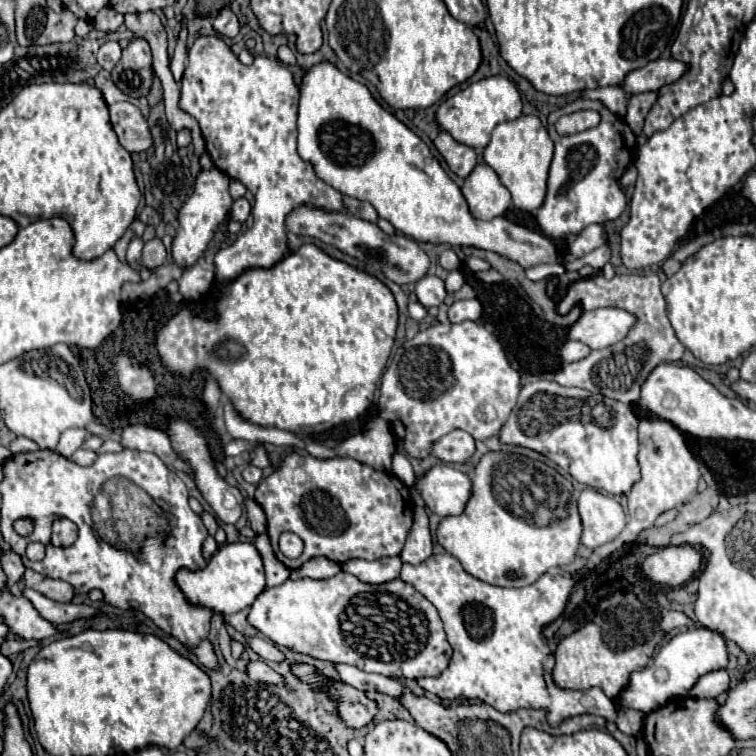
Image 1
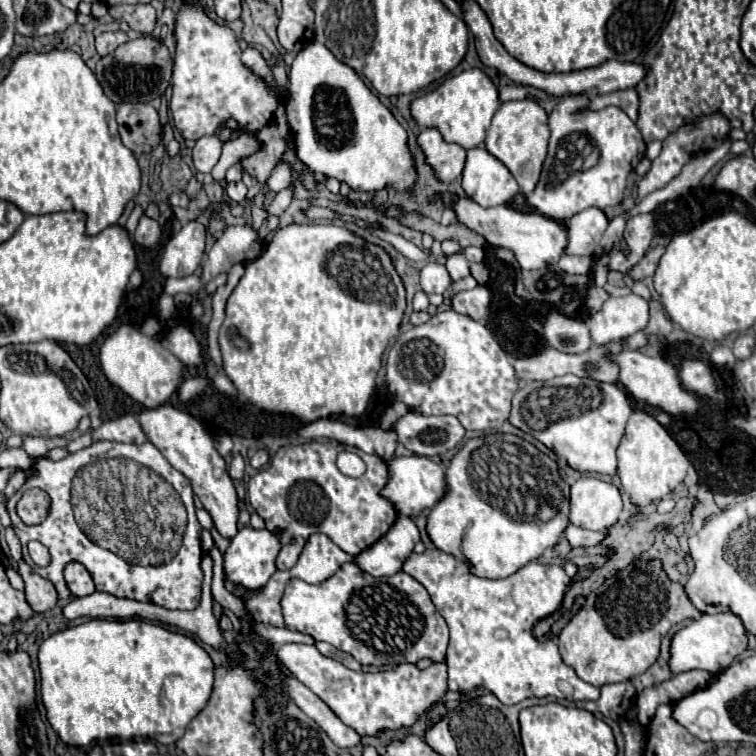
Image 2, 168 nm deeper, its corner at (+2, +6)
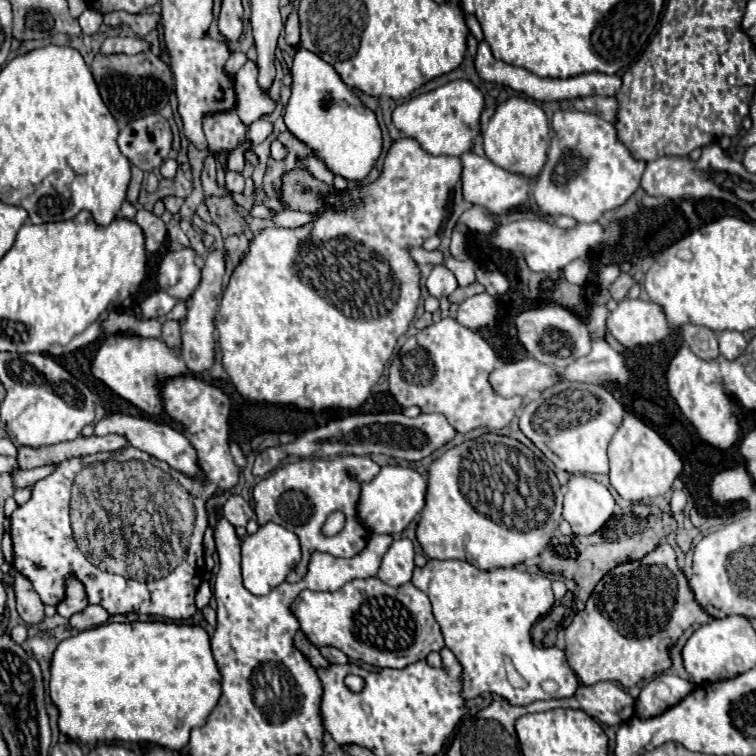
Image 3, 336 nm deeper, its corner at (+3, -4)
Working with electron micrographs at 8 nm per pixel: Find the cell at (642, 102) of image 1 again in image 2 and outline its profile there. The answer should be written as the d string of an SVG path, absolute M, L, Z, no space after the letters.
M623 89L623 91L613 91L607 95L599 95L595 99L591 99L591 105L597 109L615 105L621 111L625 111L633 121L637 119L637 109L639 109L639 95L635 89Z

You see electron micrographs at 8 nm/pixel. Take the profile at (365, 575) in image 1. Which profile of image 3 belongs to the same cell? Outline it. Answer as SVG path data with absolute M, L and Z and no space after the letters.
M398 537L386 551L382 565L378 569L378 577L390 587L400 587L412 579L412 571L414 571L414 545L408 537Z

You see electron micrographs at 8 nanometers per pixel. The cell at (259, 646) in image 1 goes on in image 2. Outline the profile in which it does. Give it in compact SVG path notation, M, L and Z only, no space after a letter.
M281 645L277 659L287 671L309 687L325 705L359 735L377 737L383 731L407 729L447 693L447 663L433 663L427 669L417 669L413 663L401 663L391 671L351 671L343 663L325 657L315 645Z

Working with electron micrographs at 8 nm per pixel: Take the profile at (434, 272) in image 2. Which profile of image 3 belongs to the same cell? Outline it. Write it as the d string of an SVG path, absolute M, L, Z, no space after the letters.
M436 265L426 281L426 289L432 297L436 299L442 299L442 297L448 297L454 289L458 287L456 283L456 277L444 267L444 265Z

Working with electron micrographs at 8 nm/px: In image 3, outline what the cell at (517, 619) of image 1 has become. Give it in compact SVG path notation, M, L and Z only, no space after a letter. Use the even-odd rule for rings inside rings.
M428 559L424 567L414 569L412 583L430 597L434 617L442 629L446 647L456 655L456 659L462 665L462 697L466 701L478 697L480 693L494 693L504 697L510 705L528 705L534 701L576 695L580 681L568 667L564 651L556 646L546 648L535 645L530 639L532 625L544 615L548 615L554 605L552 581L546 575L532 575L518 569L480 571L468 561ZM508 675L520 675L520 687L512 687Z

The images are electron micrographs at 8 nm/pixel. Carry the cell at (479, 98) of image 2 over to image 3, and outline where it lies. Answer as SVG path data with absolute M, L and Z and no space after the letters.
M466 79L450 81L430 93L412 97L396 107L392 121L406 135L416 139L432 155L462 155L474 149L482 135L480 115L484 111L484 93Z

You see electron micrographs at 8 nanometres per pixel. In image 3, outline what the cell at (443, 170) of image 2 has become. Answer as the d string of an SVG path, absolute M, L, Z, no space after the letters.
M402 137L392 143L386 161L384 161L384 171L378 181L374 183L364 183L362 189L352 189L342 193L340 197L328 197L326 211L318 213L312 223L298 227L298 229L284 229L284 227L274 227L274 229L264 229L260 231L248 247L248 255L238 263L234 269L234 275L230 277L230 283L224 291L224 297L220 301L218 309L218 343L222 349L222 365L224 371L228 373L232 385L236 391L250 401L258 403L278 403L278 405L294 405L298 409L306 411L324 411L324 409L344 409L344 411L358 411L358 407L370 397L372 387L376 381L382 377L384 365L392 357L392 351L398 343L398 339L408 331L408 325L414 317L418 297L420 297L420 271L410 259L408 249L410 247L420 247L424 239L436 235L440 231L442 219L446 215L446 203L450 197L450 191L454 185L460 181L462 175L462 163L460 157L436 157L430 155L416 139Z

